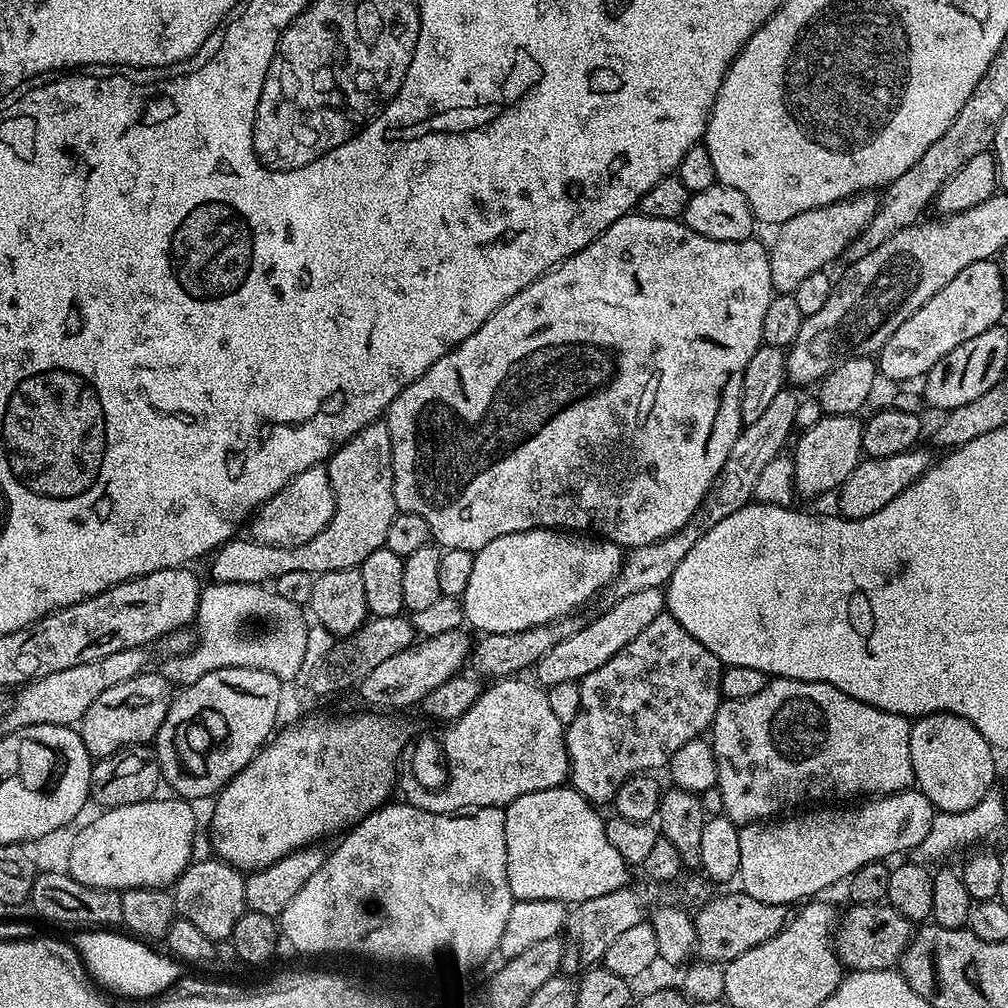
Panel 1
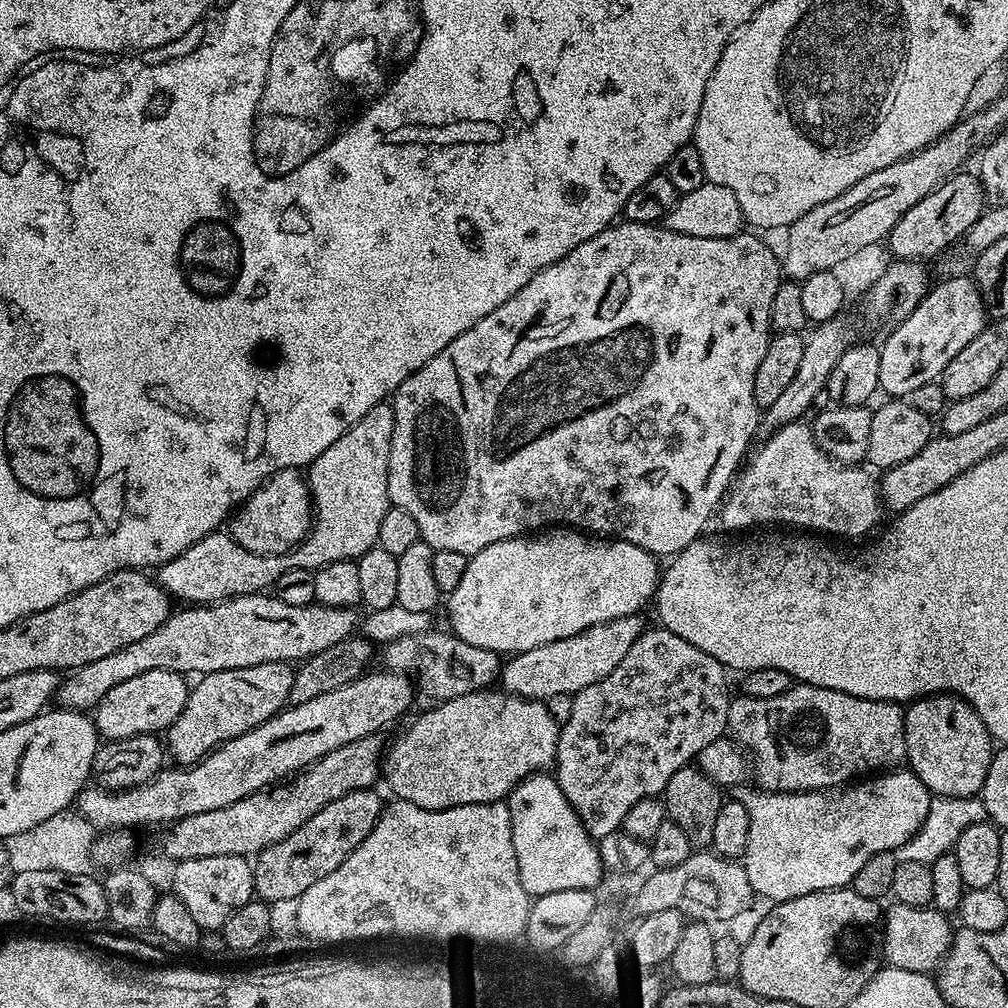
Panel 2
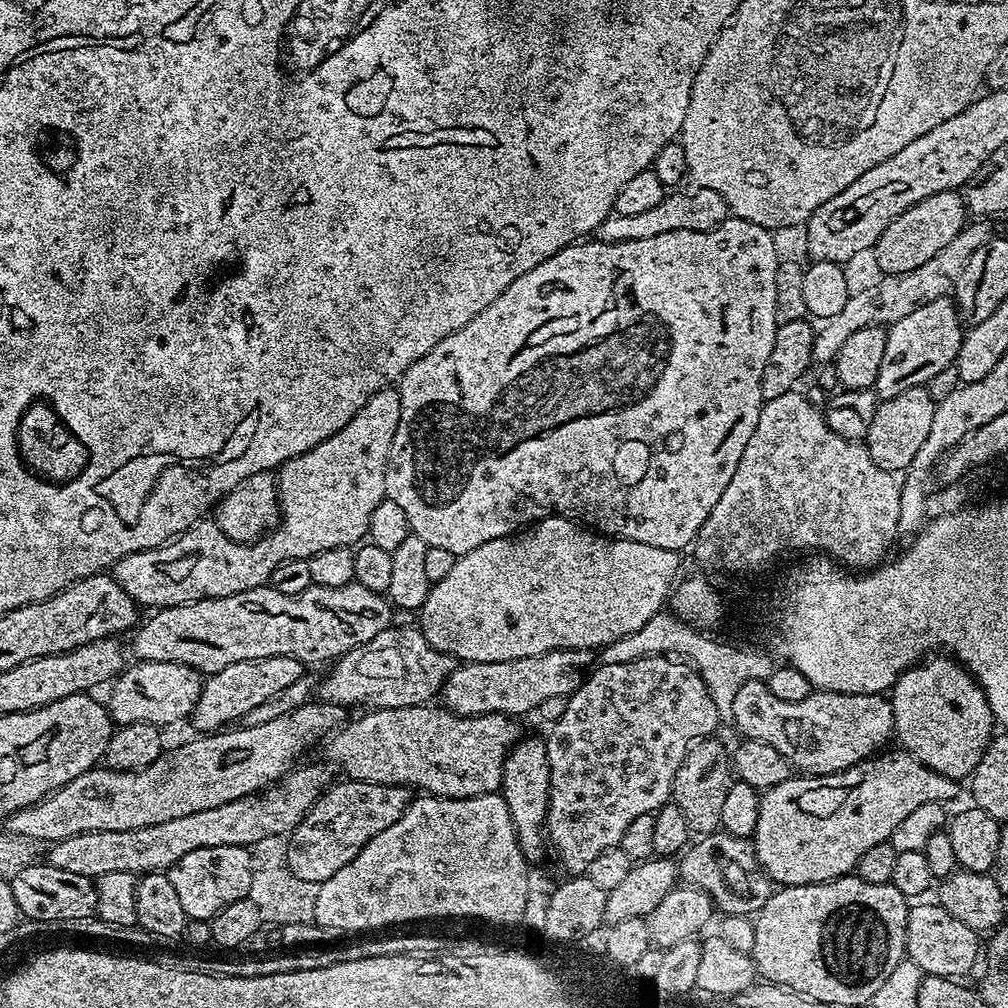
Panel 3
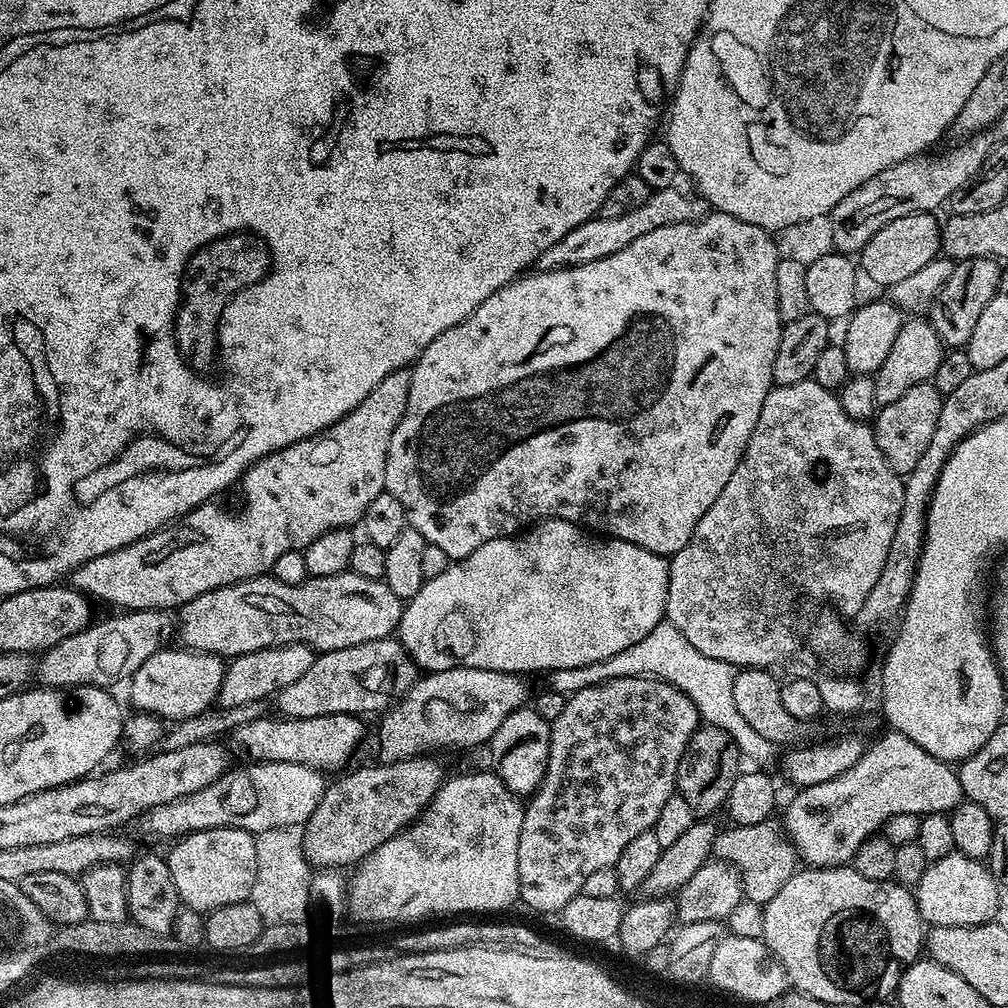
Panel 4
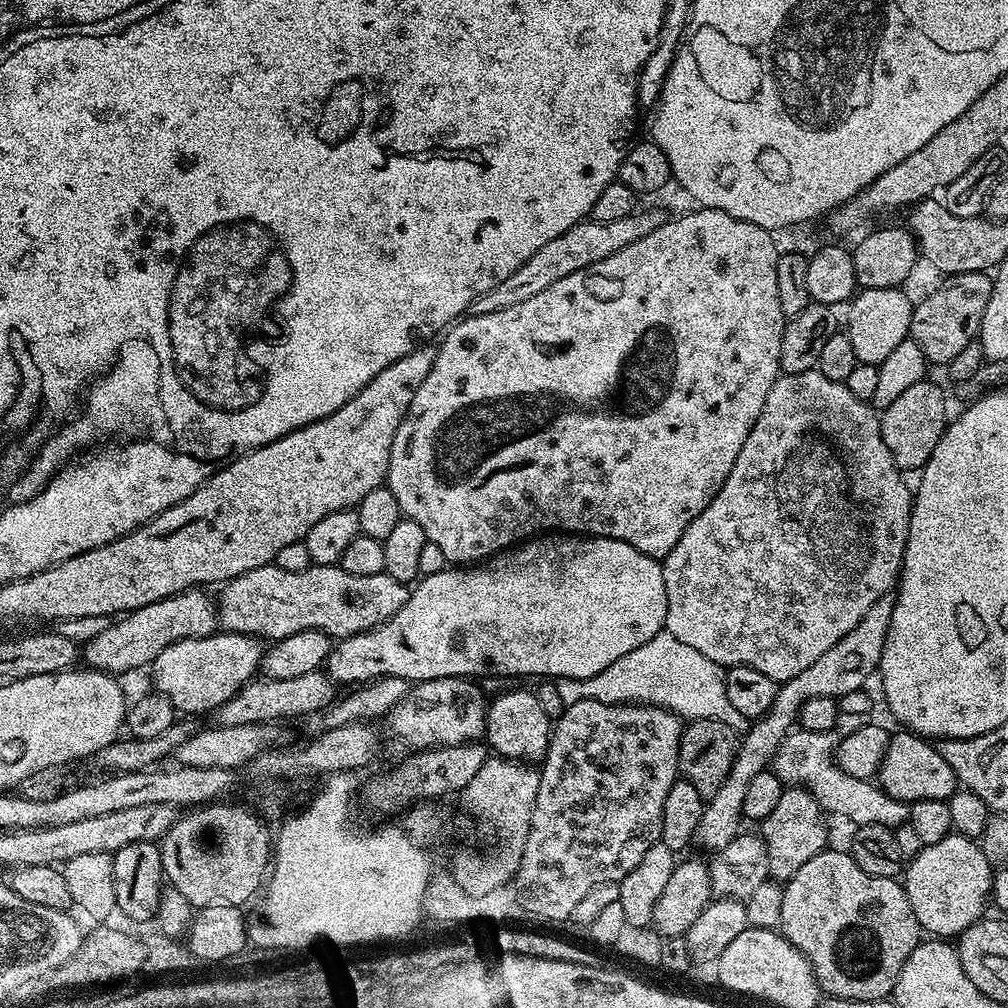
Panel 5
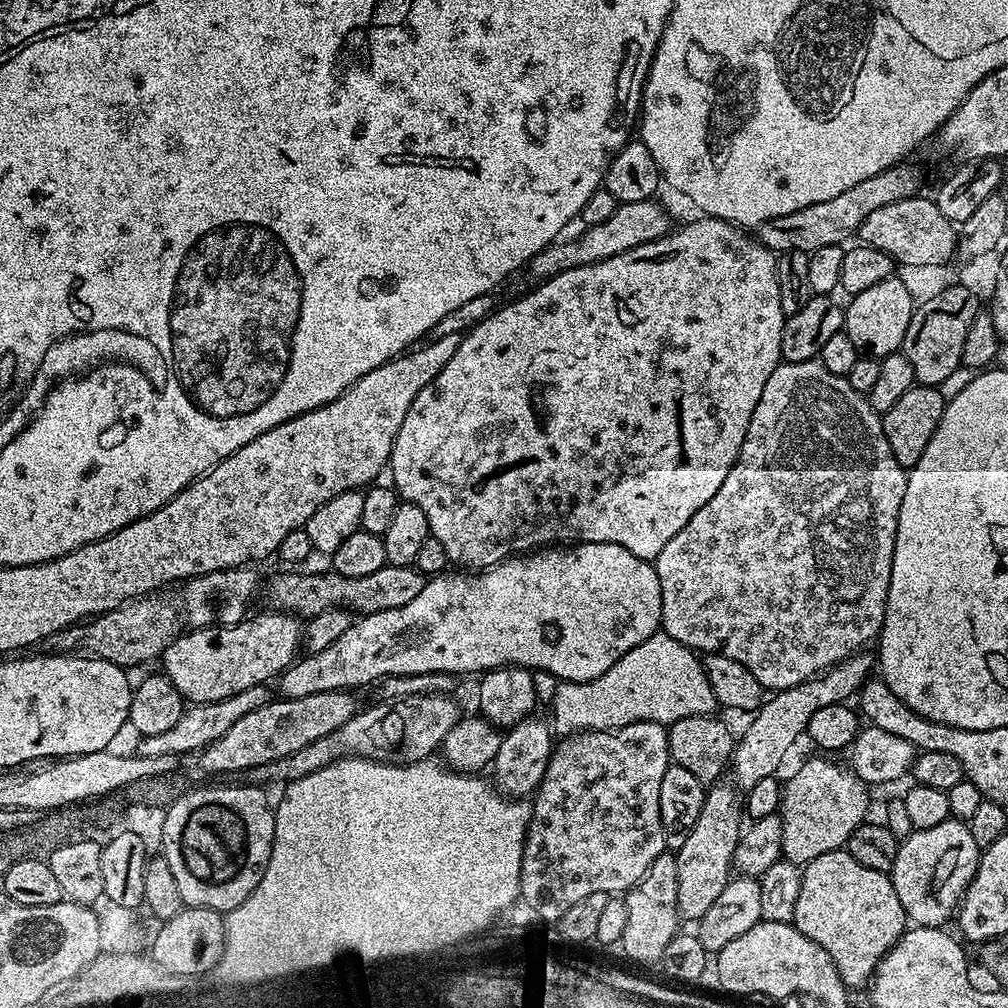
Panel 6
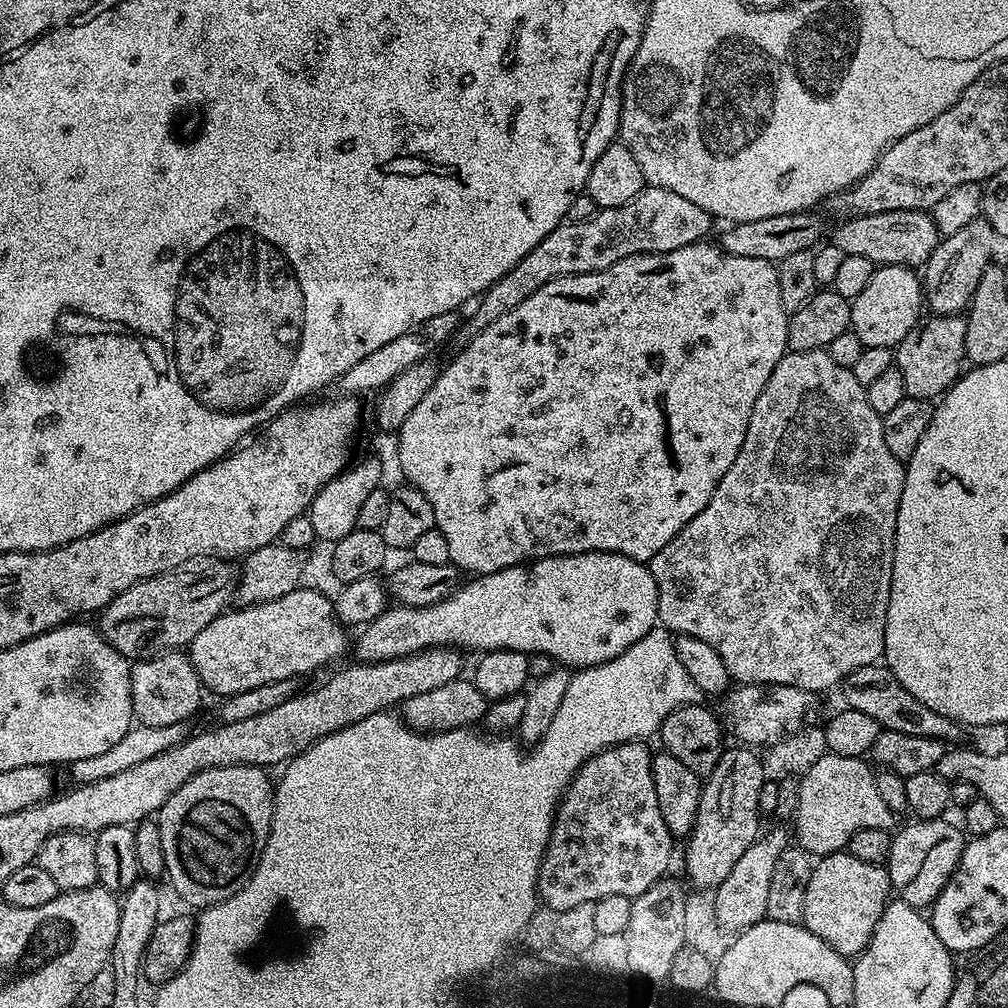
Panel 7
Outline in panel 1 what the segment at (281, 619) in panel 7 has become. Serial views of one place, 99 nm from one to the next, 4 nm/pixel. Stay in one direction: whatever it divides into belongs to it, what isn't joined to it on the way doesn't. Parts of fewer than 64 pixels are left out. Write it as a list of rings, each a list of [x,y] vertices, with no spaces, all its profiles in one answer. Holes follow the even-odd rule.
[[[145,670],[130,682],[110,686],[98,695],[78,723],[78,731],[86,750],[93,758],[113,756],[133,744],[155,741],[158,730],[174,699],[173,685],[159,671]]]

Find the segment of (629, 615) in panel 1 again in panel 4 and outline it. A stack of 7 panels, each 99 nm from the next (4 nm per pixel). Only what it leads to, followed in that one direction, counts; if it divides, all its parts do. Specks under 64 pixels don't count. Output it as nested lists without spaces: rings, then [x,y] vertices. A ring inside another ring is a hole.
[[[455,668],[454,670],[442,670],[441,672],[429,672],[427,674],[421,675],[414,686],[410,686],[410,690],[405,692],[403,696],[399,697],[393,703],[392,707],[387,709],[383,713],[382,719],[384,719],[384,756],[382,756],[383,763],[392,764],[395,760],[411,760],[413,756],[422,756],[425,754],[435,753],[435,748],[476,748],[479,744],[487,745],[489,741],[491,741],[492,735],[498,730],[498,726],[502,726],[502,721],[506,718],[510,718],[510,714],[514,714],[514,710],[518,710],[519,708],[525,707],[529,703],[530,700],[530,692],[528,696],[528,684],[523,675],[514,673],[514,672],[499,672],[498,670],[478,670],[477,668]]]

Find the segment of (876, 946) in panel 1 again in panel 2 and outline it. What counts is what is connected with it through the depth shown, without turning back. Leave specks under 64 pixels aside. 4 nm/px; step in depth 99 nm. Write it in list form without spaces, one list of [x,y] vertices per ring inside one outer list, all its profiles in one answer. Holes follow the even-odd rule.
[[[893,903],[891,907],[889,912],[887,909],[882,920],[882,932],[884,928],[883,963],[890,968],[931,973],[943,961],[944,955],[948,953],[948,948],[952,944],[954,927],[952,928],[951,922],[948,921],[951,919],[931,906],[919,908]]]

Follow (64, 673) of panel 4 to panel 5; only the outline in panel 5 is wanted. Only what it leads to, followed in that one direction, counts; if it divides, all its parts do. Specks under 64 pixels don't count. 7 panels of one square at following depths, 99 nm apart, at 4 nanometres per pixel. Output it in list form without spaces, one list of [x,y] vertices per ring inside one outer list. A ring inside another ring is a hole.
[[[203,587],[187,588],[185,592],[150,602],[150,606],[142,606],[136,612],[127,613],[112,622],[117,624],[89,638],[88,645],[82,648],[83,663],[95,671],[109,674],[132,672],[135,668],[147,669],[158,658],[158,654],[166,650],[166,646],[213,635],[218,628],[218,604],[204,592],[207,591]]]

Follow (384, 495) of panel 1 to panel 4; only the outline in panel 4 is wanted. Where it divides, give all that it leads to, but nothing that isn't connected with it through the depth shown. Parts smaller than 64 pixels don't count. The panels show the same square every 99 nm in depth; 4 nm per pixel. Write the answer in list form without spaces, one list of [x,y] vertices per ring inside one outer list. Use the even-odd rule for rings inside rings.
[[[408,368],[386,374],[386,378],[382,378],[382,382],[378,382],[378,386],[374,386],[374,390],[370,390],[350,414],[334,422],[319,436],[294,442],[251,464],[238,484],[244,495],[244,505],[237,512],[227,512],[216,502],[199,504],[193,512],[187,512],[159,532],[152,532],[118,550],[110,550],[110,554],[102,554],[102,558],[90,558],[90,562],[72,572],[71,587],[93,601],[105,600],[113,604],[116,610],[176,610],[210,590],[271,573],[281,554],[303,552],[314,538],[322,538],[322,534],[330,530],[359,525],[366,514],[366,506],[386,490],[386,454],[398,422],[402,414],[406,414],[411,377]]]

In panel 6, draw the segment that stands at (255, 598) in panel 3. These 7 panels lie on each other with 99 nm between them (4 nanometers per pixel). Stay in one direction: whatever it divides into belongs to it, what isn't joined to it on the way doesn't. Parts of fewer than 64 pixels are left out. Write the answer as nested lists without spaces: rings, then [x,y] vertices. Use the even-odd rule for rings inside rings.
[[[385,564],[382,570],[374,570],[374,574],[366,574],[366,578],[346,578],[337,572],[325,570],[321,576],[299,576],[299,571],[284,570],[281,576],[267,581],[268,600],[273,609],[291,612],[300,618],[311,618],[322,614],[322,610],[346,608],[356,614],[394,610],[398,606],[406,606],[406,602],[414,602],[422,591],[426,579],[423,572],[415,566],[394,566]]]

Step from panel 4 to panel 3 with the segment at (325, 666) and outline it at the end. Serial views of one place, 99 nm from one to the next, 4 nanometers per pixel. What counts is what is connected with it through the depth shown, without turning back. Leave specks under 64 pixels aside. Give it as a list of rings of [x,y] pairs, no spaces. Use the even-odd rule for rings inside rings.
[[[389,626],[382,630],[370,642],[350,650],[346,655],[341,656],[327,669],[328,677],[324,681],[319,681],[318,696],[326,704],[368,704],[369,709],[378,708],[415,708],[427,705],[429,702],[441,695],[444,683],[454,669],[453,657],[445,652],[434,650],[430,642],[426,642],[423,632],[416,626]]]

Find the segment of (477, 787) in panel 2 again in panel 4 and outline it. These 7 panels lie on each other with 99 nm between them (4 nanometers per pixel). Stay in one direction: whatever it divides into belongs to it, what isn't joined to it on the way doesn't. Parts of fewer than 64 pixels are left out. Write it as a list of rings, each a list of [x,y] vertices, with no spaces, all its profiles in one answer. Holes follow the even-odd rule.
[[[266,714],[254,722],[246,722],[231,733],[230,740],[249,756],[249,761],[300,763],[324,774],[339,773],[364,740],[364,724],[359,715],[322,714],[318,718],[301,720],[275,719],[271,720],[271,715]]]

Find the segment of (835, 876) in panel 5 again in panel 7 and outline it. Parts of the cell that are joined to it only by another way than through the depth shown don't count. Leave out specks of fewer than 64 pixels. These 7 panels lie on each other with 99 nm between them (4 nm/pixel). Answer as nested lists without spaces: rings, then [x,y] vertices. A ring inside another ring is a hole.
[[[846,850],[832,852],[815,861],[806,886],[802,923],[838,954],[855,958],[872,941],[891,892],[887,867],[858,862]]]

